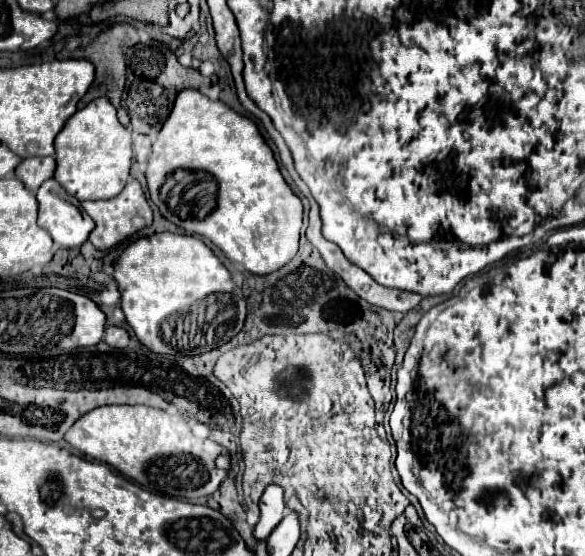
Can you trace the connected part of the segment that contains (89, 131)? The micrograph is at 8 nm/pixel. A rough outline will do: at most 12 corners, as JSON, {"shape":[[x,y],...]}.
{"shape":[[107,97],[65,123],[55,179],[79,201],[123,191],[131,133]]}

